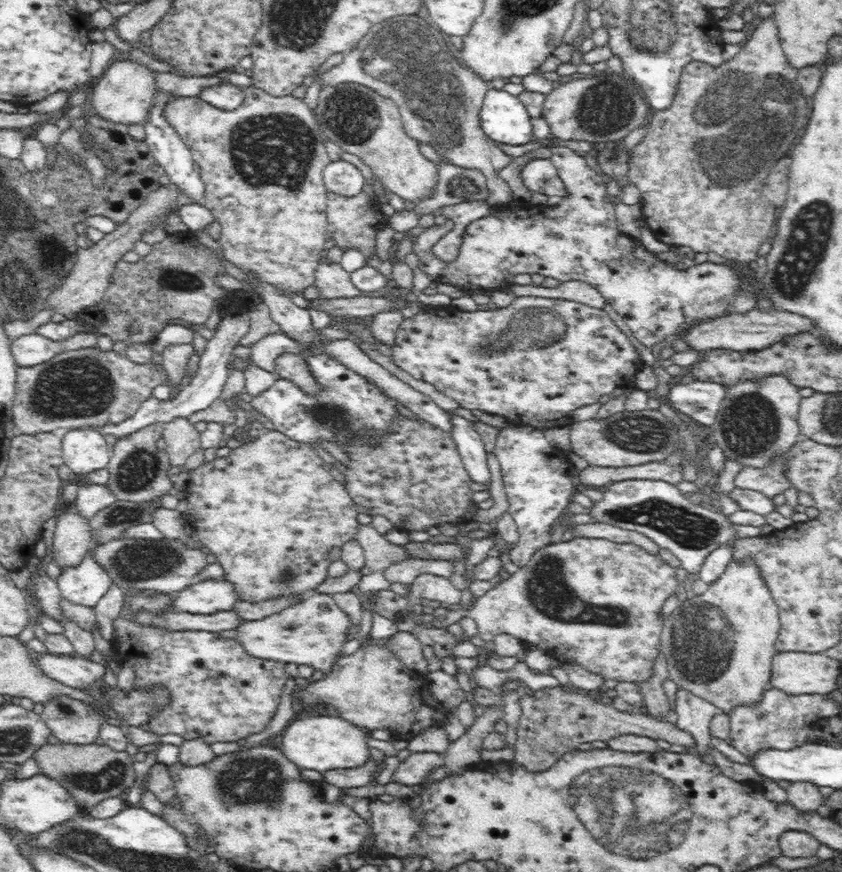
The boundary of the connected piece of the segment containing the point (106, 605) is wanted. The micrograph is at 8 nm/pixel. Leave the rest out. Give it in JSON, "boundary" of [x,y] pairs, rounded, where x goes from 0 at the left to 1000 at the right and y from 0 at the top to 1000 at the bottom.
{"boundary":[[[132,669],[124,685],[119,686],[119,688],[114,690],[114,695],[110,696],[120,729],[131,736],[137,728],[133,713],[141,705],[147,683],[145,675],[143,675],[138,669]]]}

